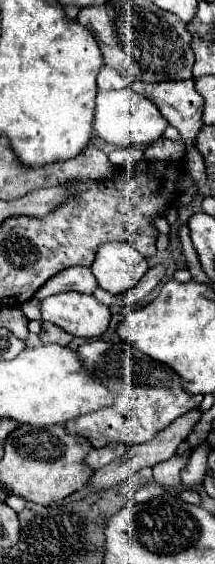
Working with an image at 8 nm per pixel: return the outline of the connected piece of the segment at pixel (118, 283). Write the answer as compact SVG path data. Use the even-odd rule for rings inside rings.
M104 243L96 251L92 273L102 289L120 295L132 289L148 271L148 261L130 243Z

